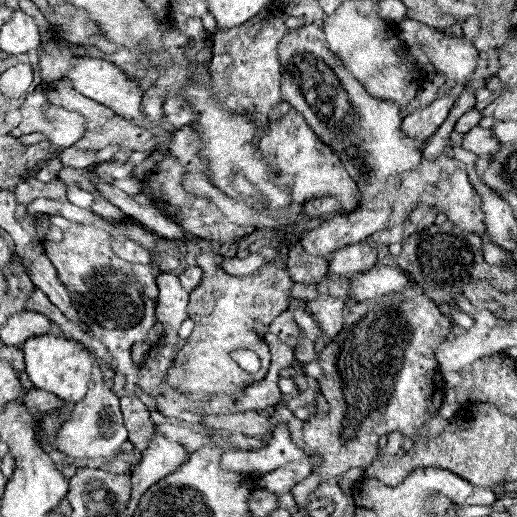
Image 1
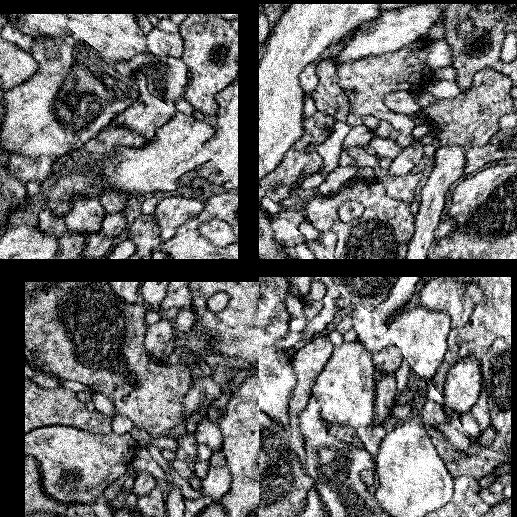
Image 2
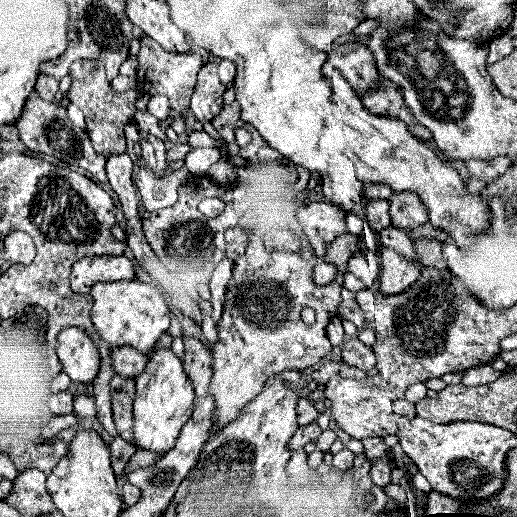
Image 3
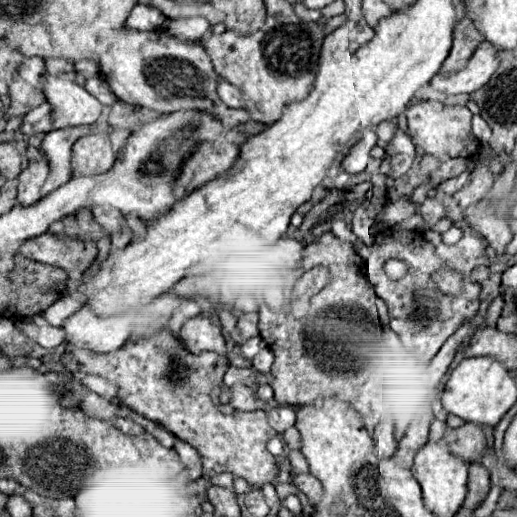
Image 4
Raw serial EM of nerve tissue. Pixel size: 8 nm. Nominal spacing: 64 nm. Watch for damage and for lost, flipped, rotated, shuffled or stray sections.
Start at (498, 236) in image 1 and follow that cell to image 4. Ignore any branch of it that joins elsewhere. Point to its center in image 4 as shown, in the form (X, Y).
(32, 177)

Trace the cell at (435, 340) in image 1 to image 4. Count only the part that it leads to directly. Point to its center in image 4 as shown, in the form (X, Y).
(156, 378)

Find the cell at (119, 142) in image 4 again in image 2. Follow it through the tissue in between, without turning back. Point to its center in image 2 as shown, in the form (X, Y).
(12, 34)

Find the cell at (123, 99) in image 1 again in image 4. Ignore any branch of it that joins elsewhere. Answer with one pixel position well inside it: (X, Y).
(481, 67)

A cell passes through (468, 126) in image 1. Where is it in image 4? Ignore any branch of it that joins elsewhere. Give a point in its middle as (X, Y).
(56, 146)

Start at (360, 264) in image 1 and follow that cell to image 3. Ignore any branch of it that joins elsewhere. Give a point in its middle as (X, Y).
(405, 211)

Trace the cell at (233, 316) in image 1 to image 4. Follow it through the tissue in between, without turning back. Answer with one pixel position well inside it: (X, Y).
(345, 330)

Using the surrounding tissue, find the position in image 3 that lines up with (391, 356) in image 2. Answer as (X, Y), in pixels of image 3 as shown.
(117, 353)

